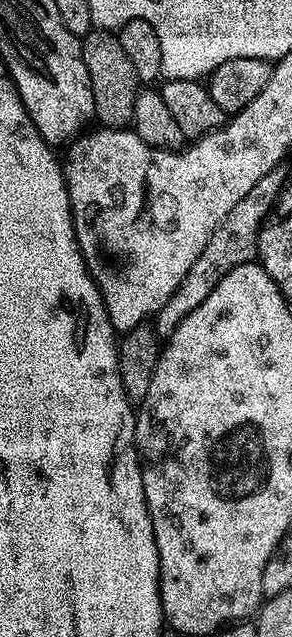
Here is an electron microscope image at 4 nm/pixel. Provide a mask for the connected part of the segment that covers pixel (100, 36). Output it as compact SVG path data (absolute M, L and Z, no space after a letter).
M92 27L81 40L89 83L93 87L94 120L109 129L128 128L133 119L133 103L137 103L141 82L137 71L133 71L129 55L125 55L125 47L121 47L118 32Z

